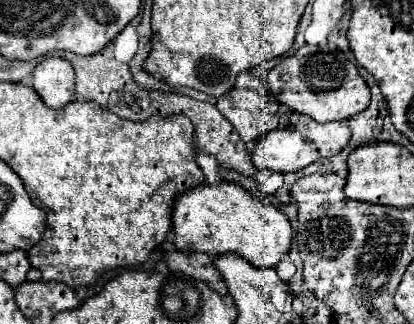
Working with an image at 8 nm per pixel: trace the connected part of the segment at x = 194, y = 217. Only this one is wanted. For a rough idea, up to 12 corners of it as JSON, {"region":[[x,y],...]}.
{"region":[[235,182],[175,198],[175,246],[275,268],[283,212]]}

